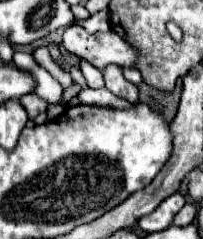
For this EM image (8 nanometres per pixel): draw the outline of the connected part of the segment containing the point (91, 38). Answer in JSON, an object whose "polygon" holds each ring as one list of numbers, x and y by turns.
{"polygon":[[79,24,65,28,63,46,71,54,89,60,99,70,105,70,109,64,117,64,121,68,137,68,141,58,139,50,135,50,135,46,131,46,117,32,107,30,89,34]]}

